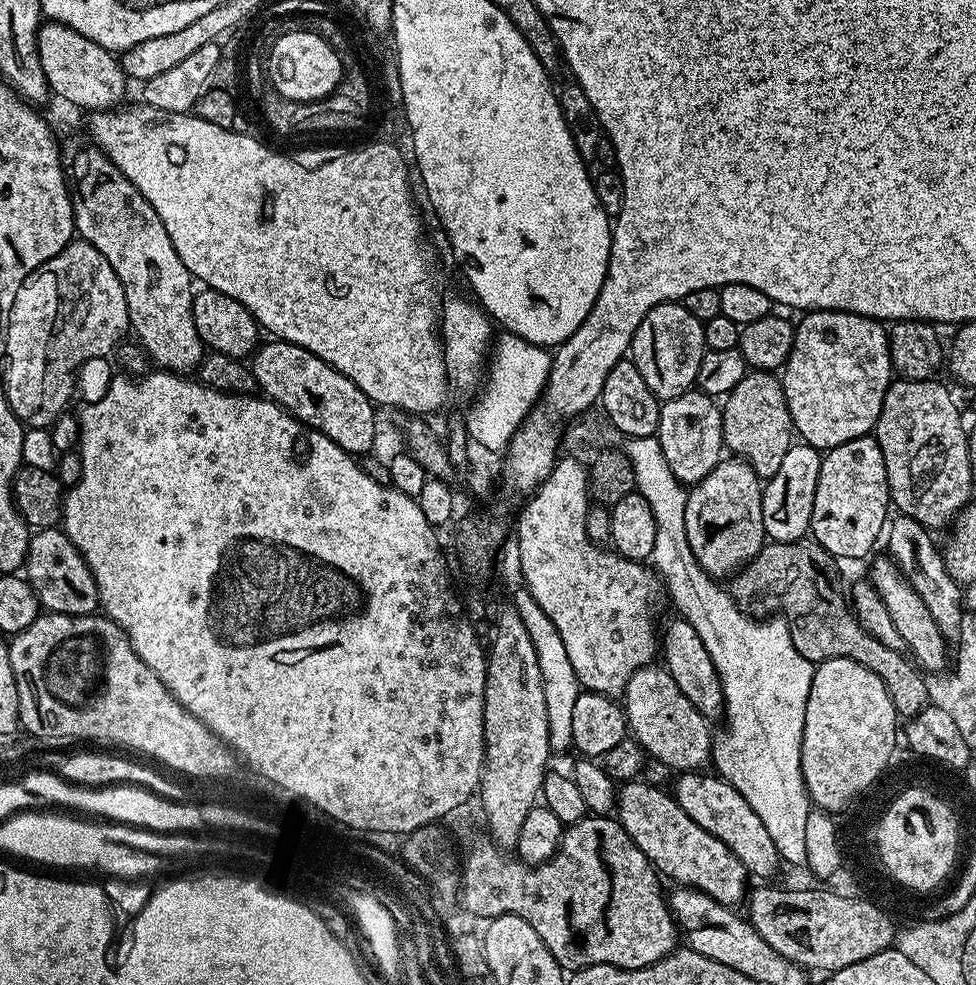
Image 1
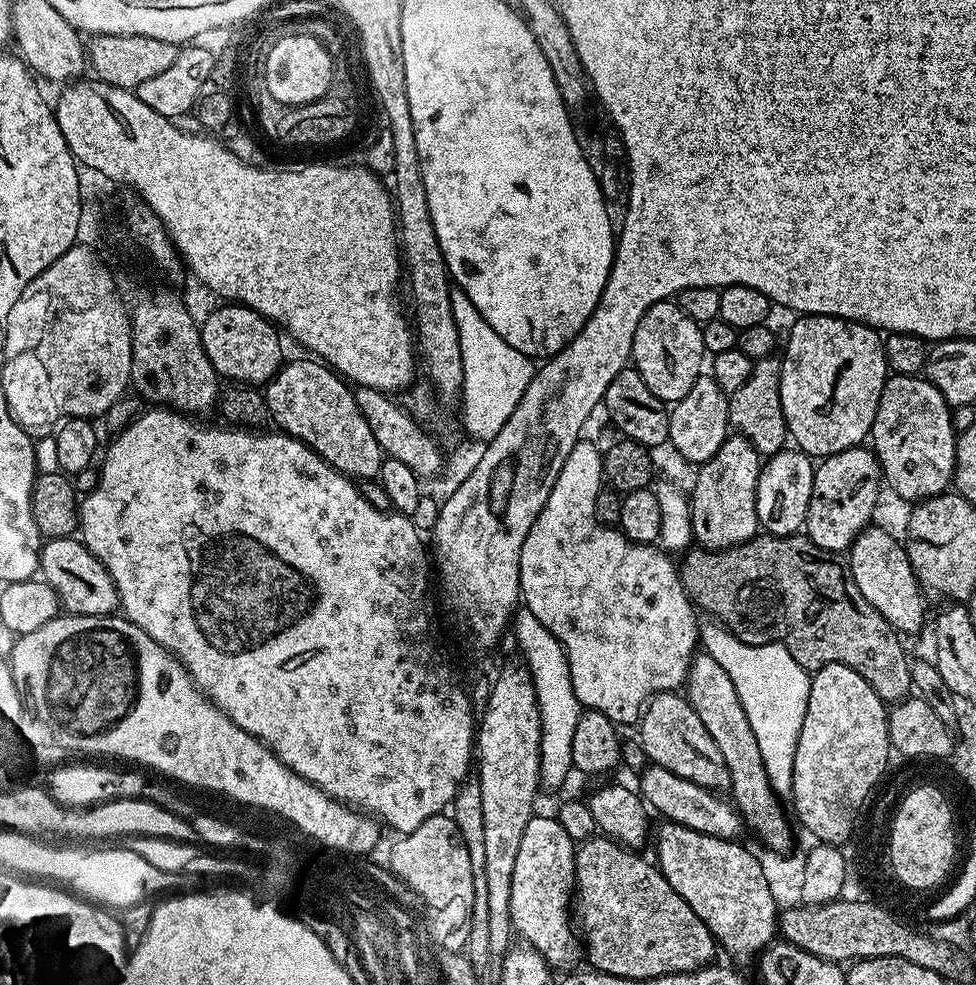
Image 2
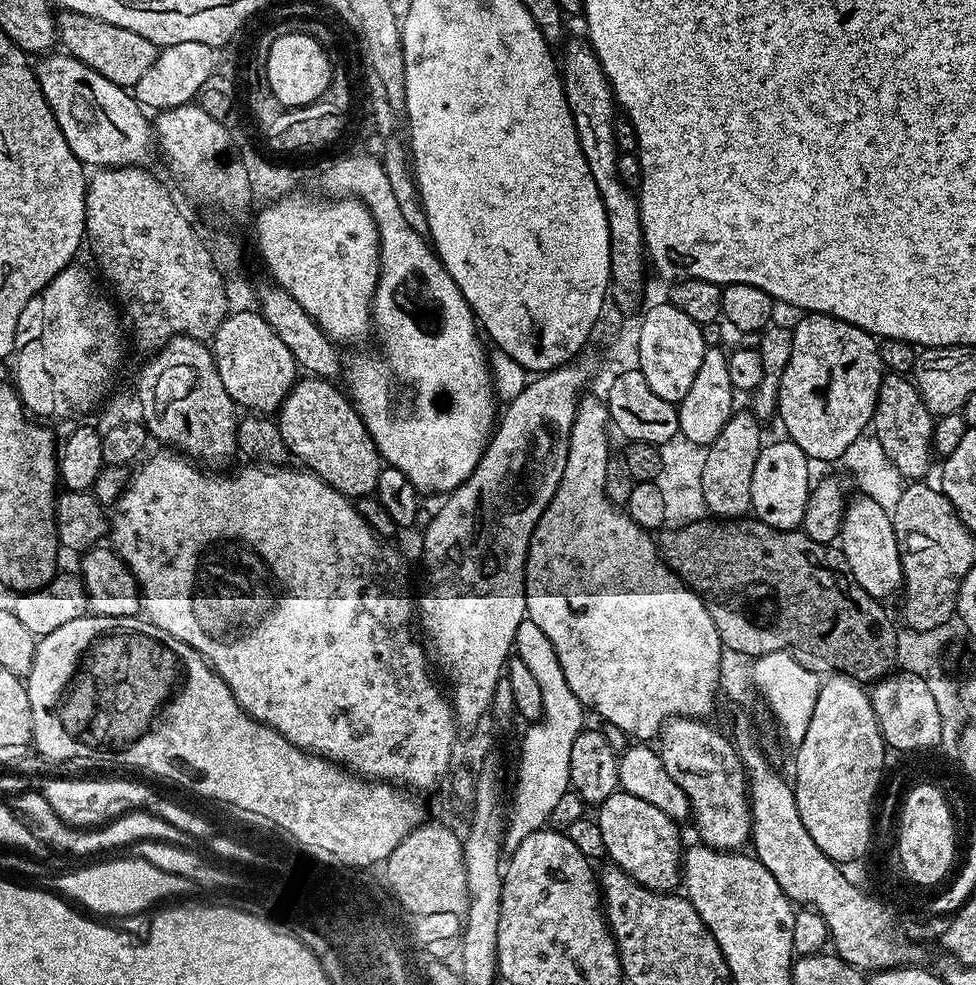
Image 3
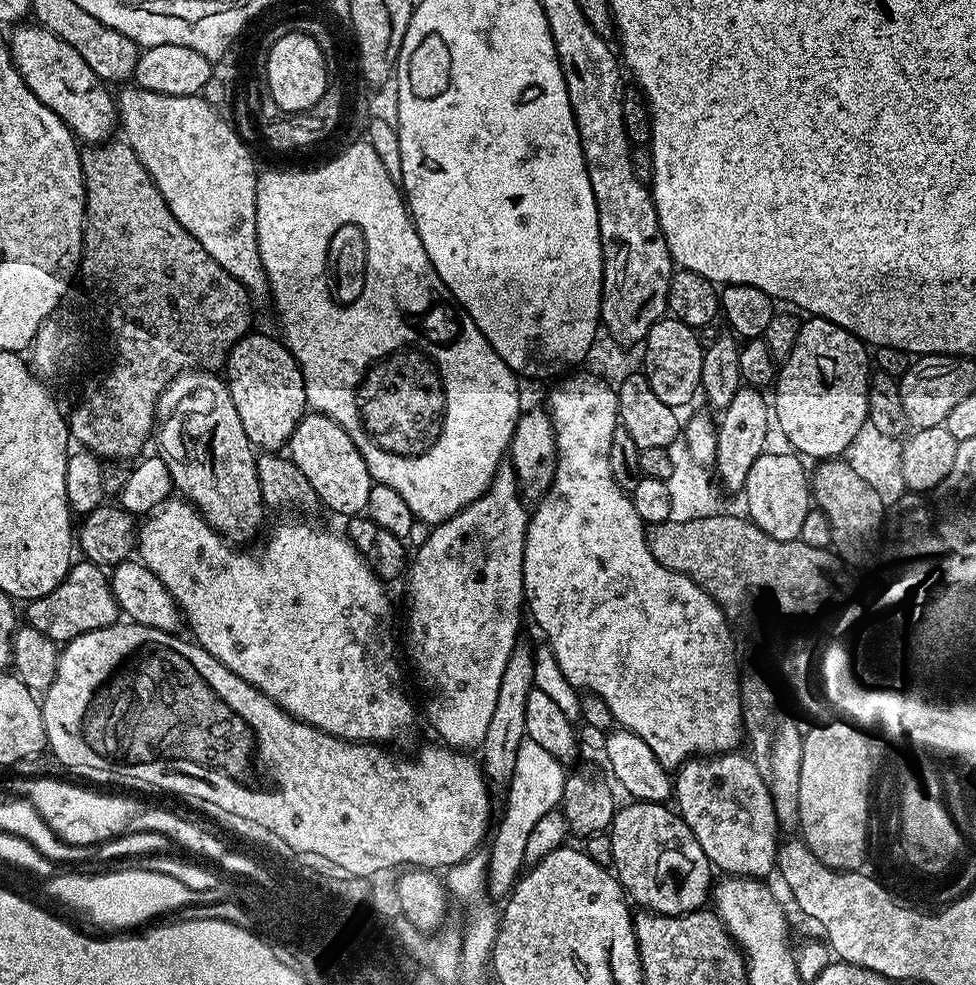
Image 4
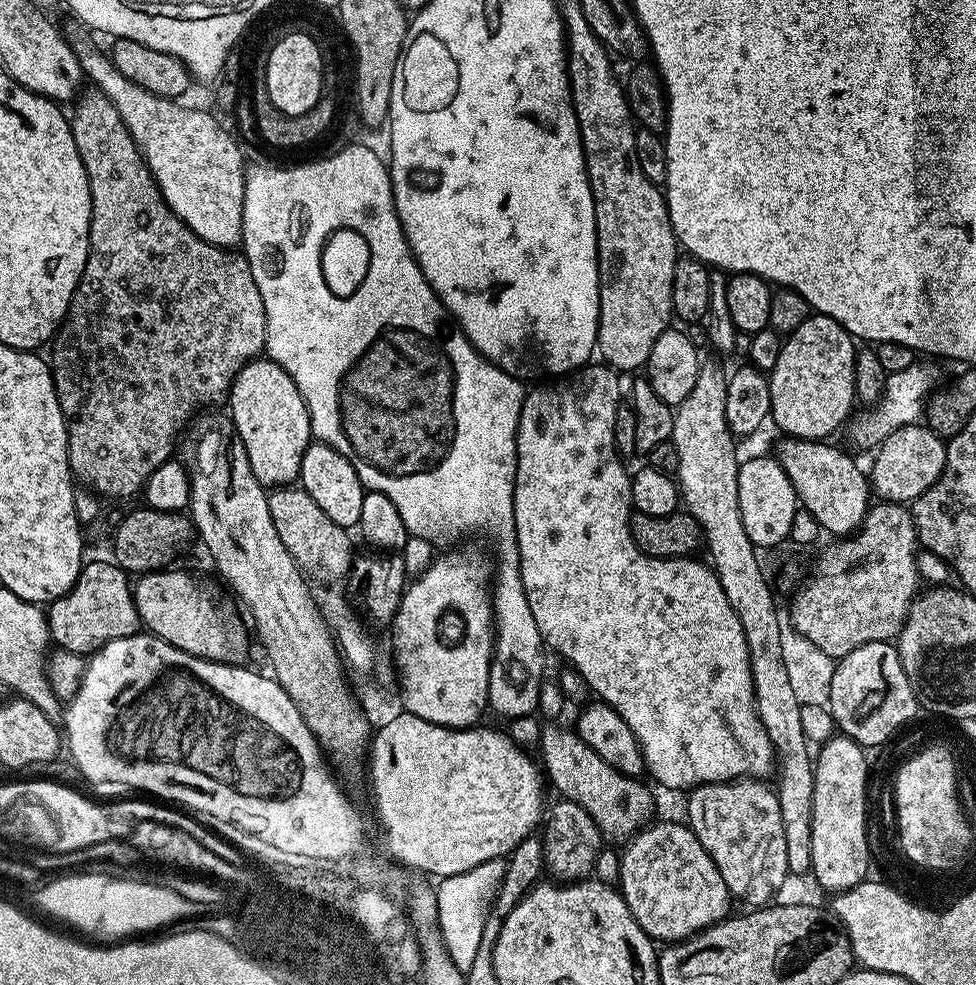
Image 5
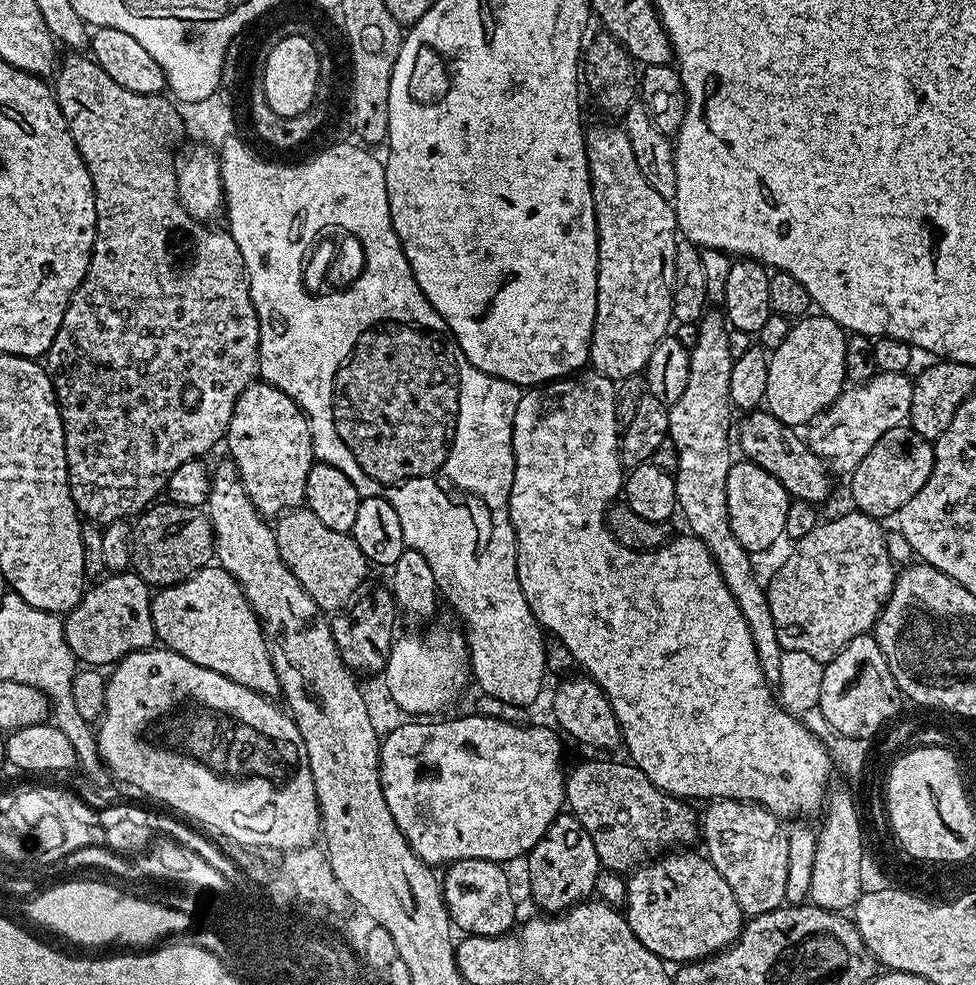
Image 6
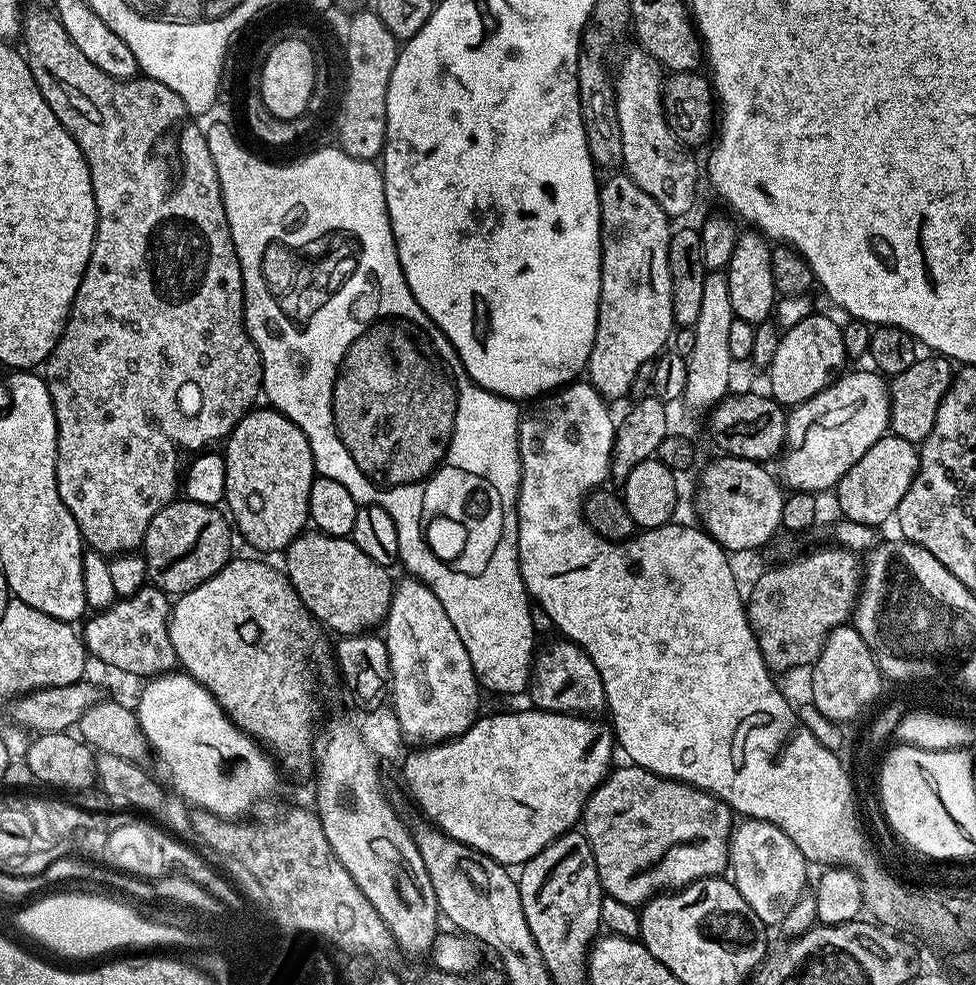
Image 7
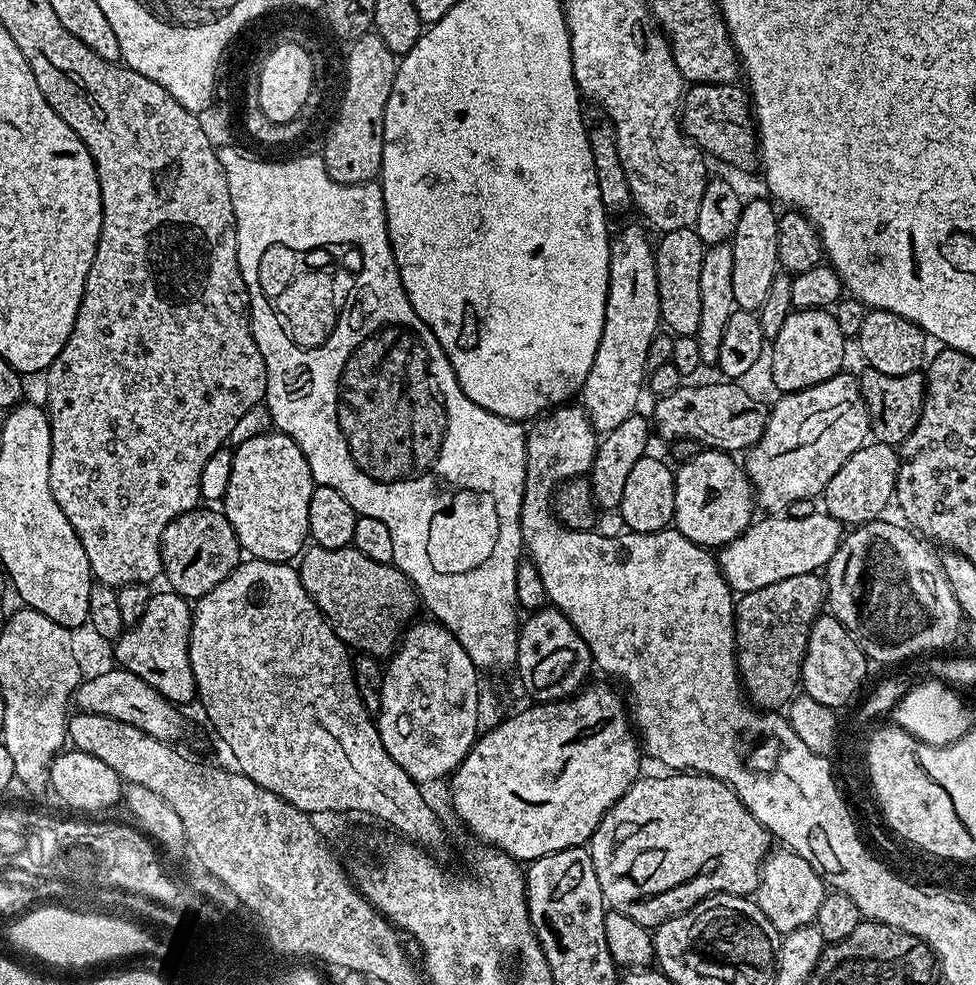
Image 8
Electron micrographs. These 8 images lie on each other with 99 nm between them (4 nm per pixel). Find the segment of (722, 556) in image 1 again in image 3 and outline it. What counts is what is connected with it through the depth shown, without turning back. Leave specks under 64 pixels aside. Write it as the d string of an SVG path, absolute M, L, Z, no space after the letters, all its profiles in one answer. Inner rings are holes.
M733 411L726 426L722 426L722 434L718 434L718 438L707 445L706 464L702 469L702 493L707 511L724 522L749 515L752 506L750 478L754 474L754 462L758 462L762 447L761 421L751 411L740 411Z

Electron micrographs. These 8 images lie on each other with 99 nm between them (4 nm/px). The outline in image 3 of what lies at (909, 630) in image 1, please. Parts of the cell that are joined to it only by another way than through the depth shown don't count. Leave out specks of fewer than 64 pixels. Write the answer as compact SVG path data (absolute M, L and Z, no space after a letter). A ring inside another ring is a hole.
M863 494L854 496L847 501L844 510L838 547L850 566L850 574L854 574L854 582L858 582L858 586L862 586L866 594L884 602L887 601L887 596L892 596L895 592L897 595L904 582L904 571L900 561L901 551L896 541L896 531L889 511L878 506L874 498Z

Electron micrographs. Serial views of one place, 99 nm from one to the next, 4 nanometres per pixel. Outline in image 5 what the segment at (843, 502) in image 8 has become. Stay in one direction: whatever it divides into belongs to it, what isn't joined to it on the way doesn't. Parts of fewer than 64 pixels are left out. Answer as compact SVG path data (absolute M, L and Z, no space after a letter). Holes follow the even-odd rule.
M917 422L910 426L902 426L894 430L875 449L876 457L872 460L872 472L870 468L870 488L873 493L876 492L881 501L894 504L907 505L909 502L917 500L921 494L927 490L933 482L942 474L946 462L947 443L940 439L936 433L931 432L923 423Z

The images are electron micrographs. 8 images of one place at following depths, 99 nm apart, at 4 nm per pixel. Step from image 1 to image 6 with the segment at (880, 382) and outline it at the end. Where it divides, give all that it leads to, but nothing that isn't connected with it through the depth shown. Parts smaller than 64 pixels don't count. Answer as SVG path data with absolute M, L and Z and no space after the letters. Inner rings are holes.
M809 314L792 324L782 346L771 349L764 404L783 424L811 425L845 391L846 332L823 314Z

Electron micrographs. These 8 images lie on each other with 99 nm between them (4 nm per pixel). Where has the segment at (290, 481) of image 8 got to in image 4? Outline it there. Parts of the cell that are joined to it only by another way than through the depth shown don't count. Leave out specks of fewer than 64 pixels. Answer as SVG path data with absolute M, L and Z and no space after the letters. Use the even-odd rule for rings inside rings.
M249 331L229 352L226 383L234 410L238 410L238 418L242 418L242 430L246 430L248 441L257 449L276 452L292 439L298 422L306 415L306 386L300 364L284 345L283 339L275 335L263 336L256 331Z

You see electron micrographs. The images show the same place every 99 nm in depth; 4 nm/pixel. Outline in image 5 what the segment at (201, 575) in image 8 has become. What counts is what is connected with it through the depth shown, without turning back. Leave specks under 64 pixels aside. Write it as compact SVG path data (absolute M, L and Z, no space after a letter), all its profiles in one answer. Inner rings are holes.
M147 506L139 507L133 512L125 511L119 524L115 525L111 559L129 574L167 569L171 565L168 563L194 540L191 519L178 512L159 512Z

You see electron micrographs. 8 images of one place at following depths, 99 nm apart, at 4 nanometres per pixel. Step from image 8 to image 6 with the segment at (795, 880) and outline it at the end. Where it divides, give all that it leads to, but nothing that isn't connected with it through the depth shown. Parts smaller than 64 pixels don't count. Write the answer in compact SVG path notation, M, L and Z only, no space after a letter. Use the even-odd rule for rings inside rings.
M714 800L707 805L702 812L702 844L706 849L706 855L712 865L726 878L730 890L734 890L734 898L738 906L751 918L758 914L766 914L770 910L781 907L785 903L786 894L786 870L788 859L786 858L786 846L788 834L781 817L775 816L770 810L766 810L760 804L750 804L747 800Z

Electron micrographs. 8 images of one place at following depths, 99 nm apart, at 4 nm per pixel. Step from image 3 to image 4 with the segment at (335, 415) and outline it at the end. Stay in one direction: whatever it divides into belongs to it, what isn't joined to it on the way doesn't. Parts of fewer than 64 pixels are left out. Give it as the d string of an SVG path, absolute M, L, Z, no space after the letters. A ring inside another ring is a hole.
M309 411L298 422L286 448L298 470L306 474L306 482L314 486L314 494L321 505L325 504L341 518L361 515L367 509L374 481L358 446L354 446L350 434L346 434L338 422L320 412Z

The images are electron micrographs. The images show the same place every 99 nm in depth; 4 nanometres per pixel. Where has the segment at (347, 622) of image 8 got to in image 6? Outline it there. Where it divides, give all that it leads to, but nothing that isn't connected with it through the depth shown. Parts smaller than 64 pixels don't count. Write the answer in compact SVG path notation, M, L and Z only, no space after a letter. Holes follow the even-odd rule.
M306 506L283 513L275 521L274 531L282 562L286 562L290 574L298 578L302 590L314 598L321 612L339 613L365 587L363 584L368 576L370 562L362 550L358 550L349 533L330 530L330 526L325 526Z

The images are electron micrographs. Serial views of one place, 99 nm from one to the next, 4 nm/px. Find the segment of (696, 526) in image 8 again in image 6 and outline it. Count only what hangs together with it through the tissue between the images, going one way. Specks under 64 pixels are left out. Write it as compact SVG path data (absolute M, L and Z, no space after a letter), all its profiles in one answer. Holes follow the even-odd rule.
M744 458L733 463L730 474L726 478L726 506L730 514L730 530L732 536L738 538L741 546L749 554L764 552L776 539L784 536L786 526L786 510L790 503L790 497L782 482L774 478L762 466L753 464L751 460Z

